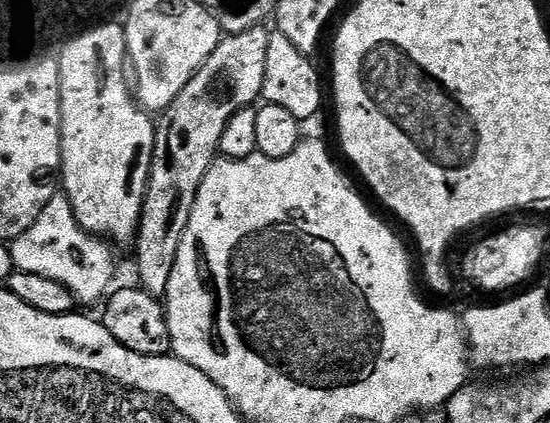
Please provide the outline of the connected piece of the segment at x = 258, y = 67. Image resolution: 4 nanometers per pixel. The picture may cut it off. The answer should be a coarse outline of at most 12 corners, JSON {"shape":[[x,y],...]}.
{"shape":[[270,31],[222,37],[156,119],[140,289],[164,299],[197,190],[262,97]]}

